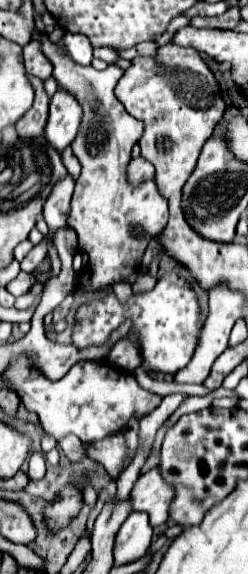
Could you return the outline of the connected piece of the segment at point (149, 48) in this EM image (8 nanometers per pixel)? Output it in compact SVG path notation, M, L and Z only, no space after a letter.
M145 41L145 43L139 43L139 45L131 47L131 49L127 49L127 51L119 51L119 55L123 59L133 61L137 57L155 57L157 51L159 51L159 45L155 41Z

